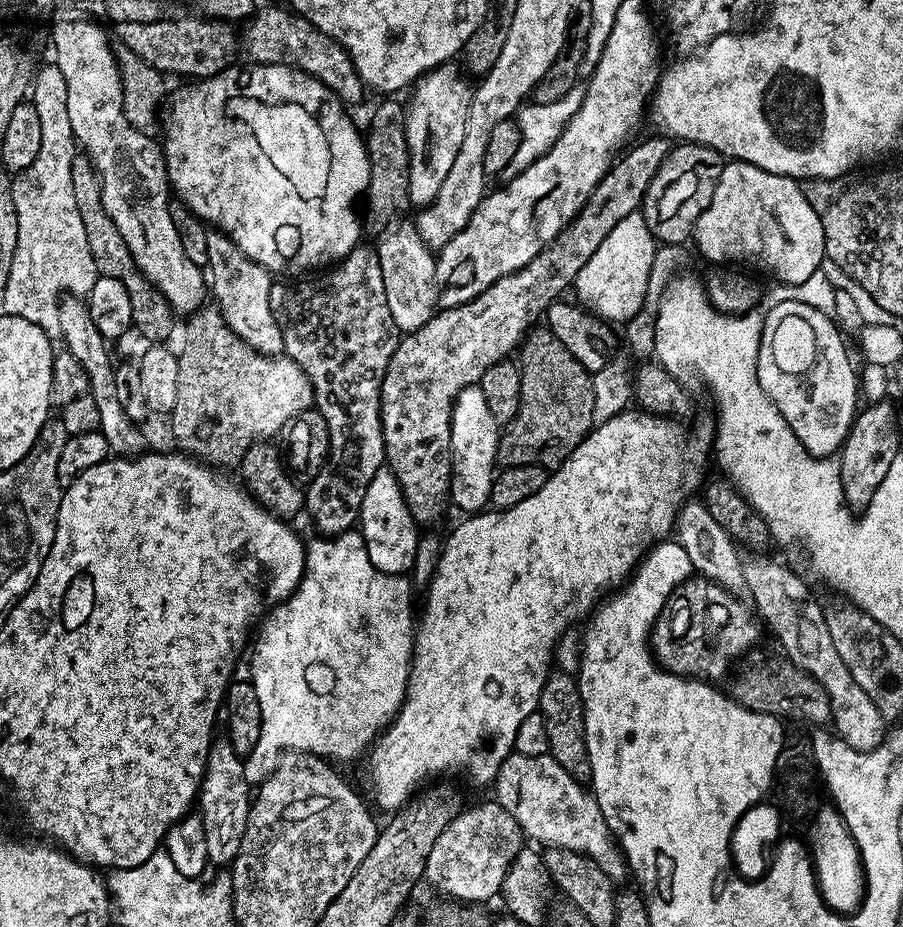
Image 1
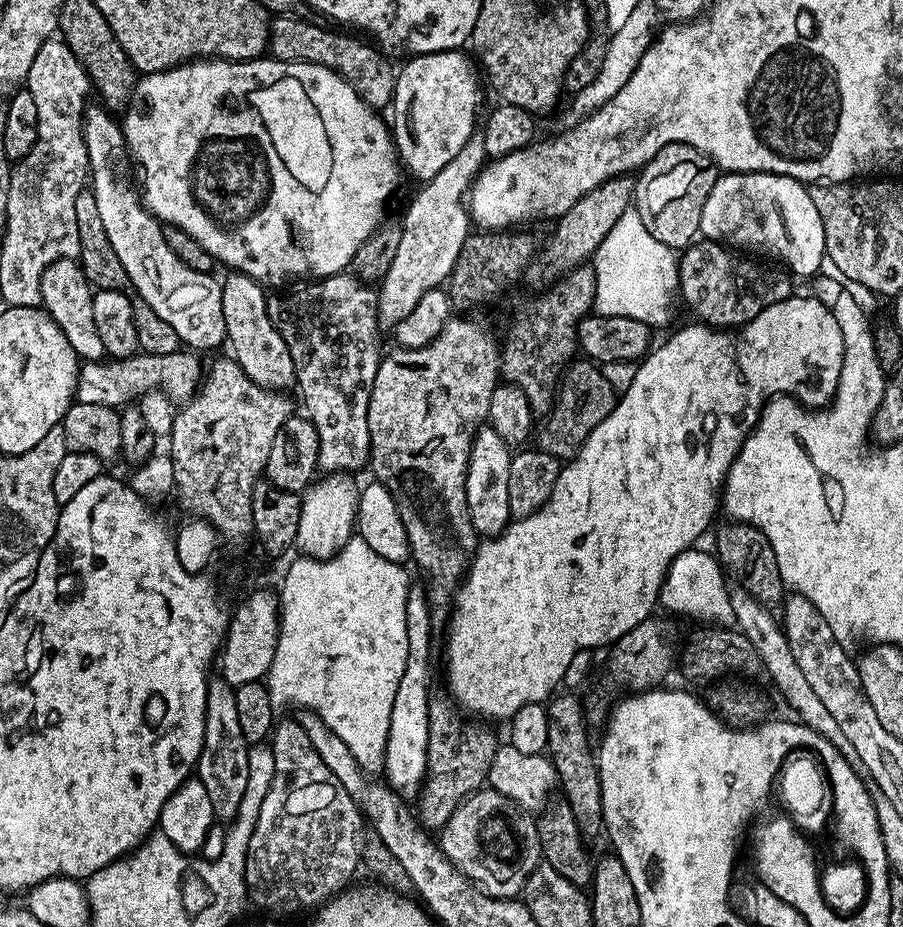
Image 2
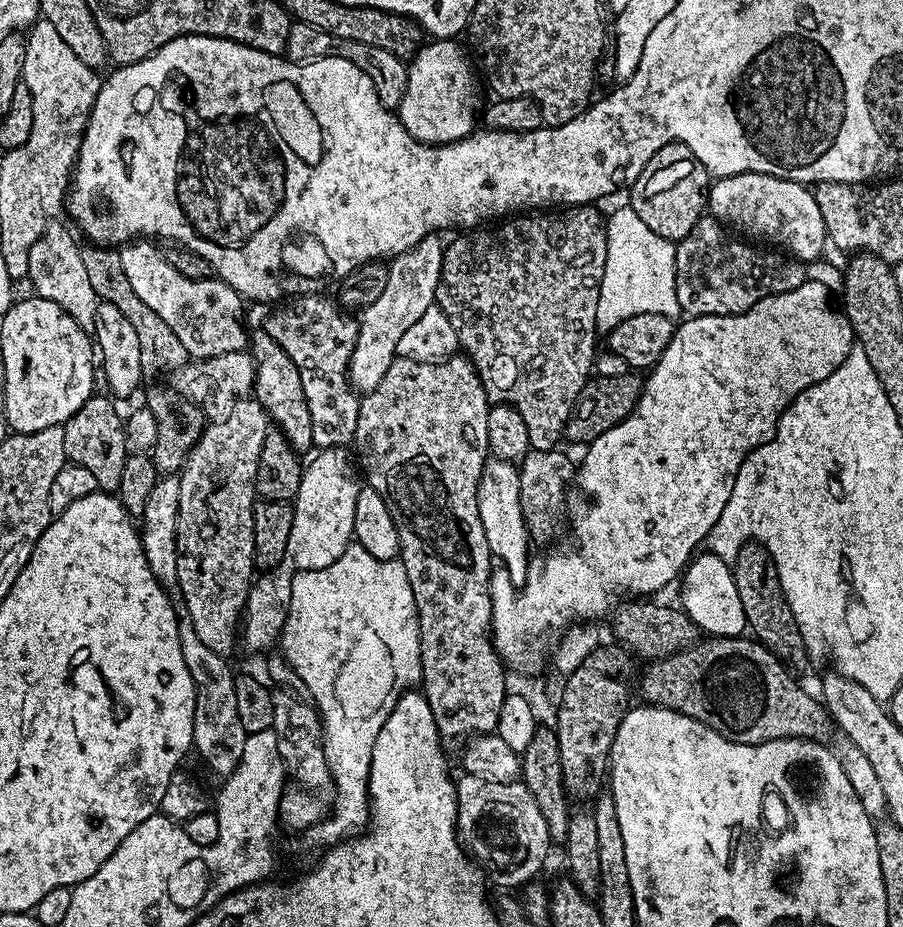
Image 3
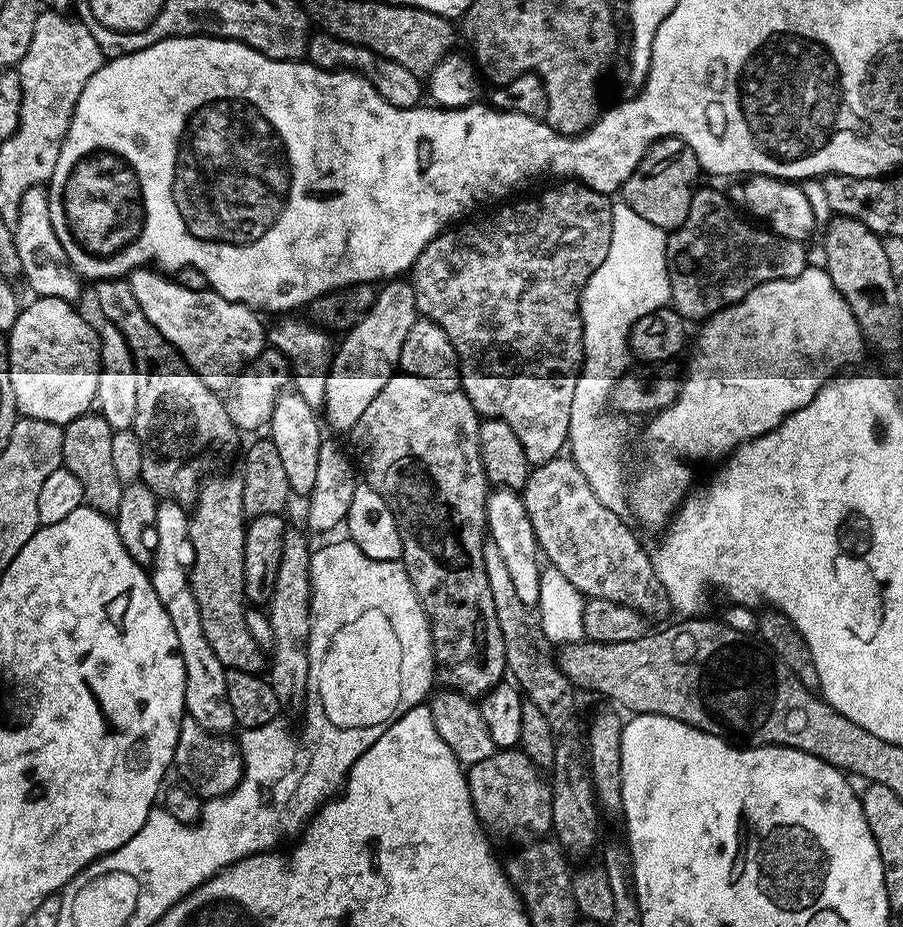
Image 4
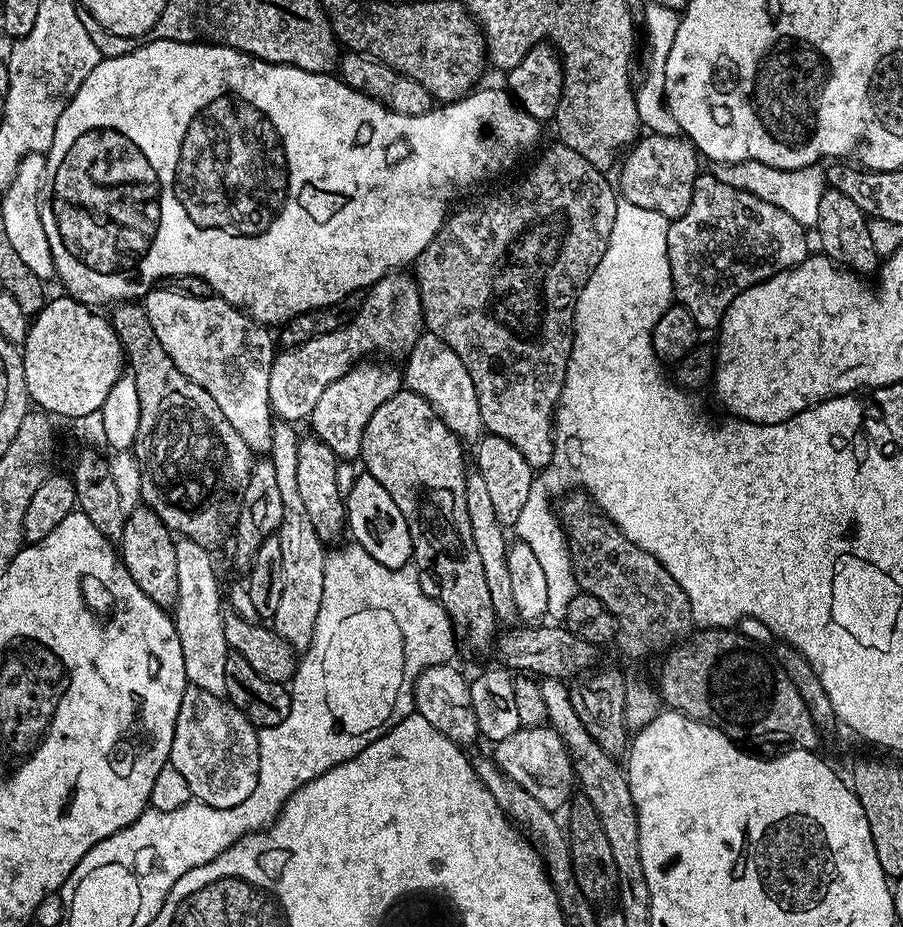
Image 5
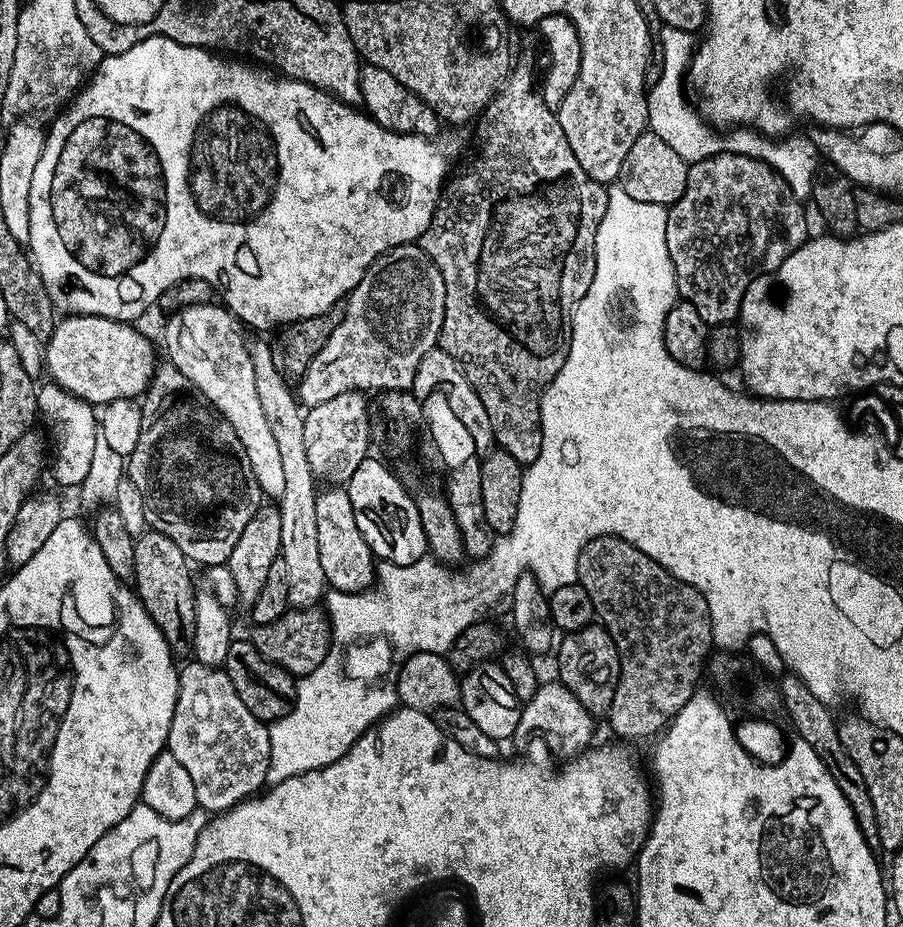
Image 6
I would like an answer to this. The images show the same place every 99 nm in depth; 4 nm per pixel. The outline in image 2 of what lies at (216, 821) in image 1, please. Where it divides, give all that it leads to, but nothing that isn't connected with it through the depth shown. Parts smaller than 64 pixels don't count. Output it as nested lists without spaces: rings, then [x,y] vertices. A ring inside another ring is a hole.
[[[221,678],[209,679],[206,690],[206,722],[204,741],[194,772],[206,786],[207,795],[213,806],[215,819],[230,822],[238,814],[242,794],[246,794],[246,778],[250,775],[248,761],[249,742],[238,726],[238,710],[235,708],[235,687]]]

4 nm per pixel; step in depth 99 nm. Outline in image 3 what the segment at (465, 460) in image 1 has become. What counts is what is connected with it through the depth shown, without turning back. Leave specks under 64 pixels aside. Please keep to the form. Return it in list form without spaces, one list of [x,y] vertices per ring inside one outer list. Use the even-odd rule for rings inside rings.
[[[490,458],[484,463],[482,478],[478,482],[478,514],[482,518],[482,530],[486,530],[486,542],[493,557],[502,563],[508,574],[508,583],[522,586],[526,582],[530,551],[530,537],[520,505],[520,470],[505,460]]]

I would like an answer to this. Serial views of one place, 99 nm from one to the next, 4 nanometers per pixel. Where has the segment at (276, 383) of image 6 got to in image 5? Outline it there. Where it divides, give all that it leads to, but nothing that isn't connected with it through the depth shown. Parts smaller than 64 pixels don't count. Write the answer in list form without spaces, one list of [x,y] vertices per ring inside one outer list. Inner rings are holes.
[[[277,419],[272,426],[272,450],[270,459],[274,466],[274,474],[278,474],[278,490],[282,493],[282,522],[279,537],[282,546],[282,595],[280,595],[278,610],[270,621],[271,627],[285,640],[293,653],[303,654],[312,645],[314,626],[318,622],[318,610],[322,606],[322,578],[324,577],[324,557],[326,555],[325,541],[318,538],[314,530],[314,522],[310,522],[310,514],[306,514],[306,506],[302,506],[302,497],[298,495],[298,432],[295,432],[289,421]]]

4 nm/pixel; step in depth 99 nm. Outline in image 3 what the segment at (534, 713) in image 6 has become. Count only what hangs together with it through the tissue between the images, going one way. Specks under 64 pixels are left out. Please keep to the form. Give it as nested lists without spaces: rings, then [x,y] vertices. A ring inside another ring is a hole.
[[[467,774],[461,777],[455,781],[456,830],[465,852],[500,890],[519,889],[535,881],[554,841],[548,833],[546,818],[538,810],[538,802],[534,802],[534,794],[523,782],[494,782]]]

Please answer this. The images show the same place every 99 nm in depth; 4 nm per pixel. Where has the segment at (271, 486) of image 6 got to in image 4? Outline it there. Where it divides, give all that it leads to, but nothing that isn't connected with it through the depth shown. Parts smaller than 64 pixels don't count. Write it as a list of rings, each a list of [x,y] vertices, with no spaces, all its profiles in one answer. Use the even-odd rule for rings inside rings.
[[[145,266],[136,269],[127,277],[128,284],[134,290],[134,298],[138,298],[138,306],[142,306],[146,318],[158,326],[158,330],[167,338],[169,342],[180,351],[187,364],[191,364],[197,370],[209,368],[212,372],[224,372],[227,368],[236,368],[240,370],[249,362],[256,359],[266,347],[266,328],[262,323],[261,317],[253,309],[245,304],[239,304],[233,300],[222,298],[217,292],[202,290],[186,290],[186,286],[178,286],[175,279],[168,280],[159,271]]]

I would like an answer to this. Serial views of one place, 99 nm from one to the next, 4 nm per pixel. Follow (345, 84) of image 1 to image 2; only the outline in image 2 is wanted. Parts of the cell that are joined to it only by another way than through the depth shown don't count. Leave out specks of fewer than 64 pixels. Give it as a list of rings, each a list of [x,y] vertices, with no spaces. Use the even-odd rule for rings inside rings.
[[[277,16],[271,21],[268,29],[271,59],[326,66],[338,73],[350,86],[354,86],[356,93],[369,108],[387,109],[392,103],[392,95],[396,89],[396,72],[388,65],[391,63],[371,43],[363,44],[362,41],[347,36],[352,35],[347,31],[336,31],[340,32],[331,32],[320,24],[311,24],[308,18]]]

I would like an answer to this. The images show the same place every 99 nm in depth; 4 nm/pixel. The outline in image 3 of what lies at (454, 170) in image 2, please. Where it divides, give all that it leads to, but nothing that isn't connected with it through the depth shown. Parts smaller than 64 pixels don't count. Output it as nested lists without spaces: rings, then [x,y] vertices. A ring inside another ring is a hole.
[[[439,235],[425,236],[409,252],[395,257],[388,264],[382,295],[359,313],[358,342],[354,342],[354,354],[348,363],[348,382],[357,393],[370,393],[378,382],[382,382],[386,370],[390,370],[392,361],[397,359],[396,351],[402,334],[406,334],[406,330],[426,314],[426,310],[434,307],[446,247],[445,241],[436,236]]]

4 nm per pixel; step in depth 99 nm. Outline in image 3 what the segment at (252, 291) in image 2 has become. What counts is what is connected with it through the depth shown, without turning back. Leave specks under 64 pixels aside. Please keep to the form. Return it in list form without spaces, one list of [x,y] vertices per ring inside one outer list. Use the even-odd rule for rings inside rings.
[[[256,330],[250,336],[250,351],[256,361],[256,382],[254,399],[268,412],[269,421],[285,438],[291,442],[297,453],[304,454],[307,448],[313,447],[312,427],[310,426],[310,406],[306,406],[306,394],[302,394],[302,378],[298,378],[298,366],[262,330]]]

